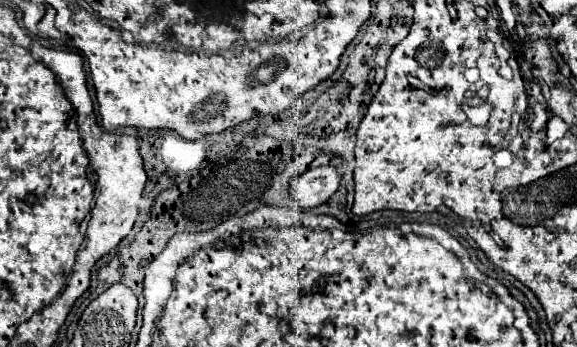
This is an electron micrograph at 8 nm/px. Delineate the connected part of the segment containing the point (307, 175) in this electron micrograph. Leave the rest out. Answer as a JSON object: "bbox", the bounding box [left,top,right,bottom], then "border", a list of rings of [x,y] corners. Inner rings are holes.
{"bbox":[290,166,342,208],"border":[[[318,166],[312,168],[292,180],[290,192],[292,198],[300,204],[300,208],[314,208],[322,202],[326,202],[338,188],[340,188],[342,176],[336,166]]]}

